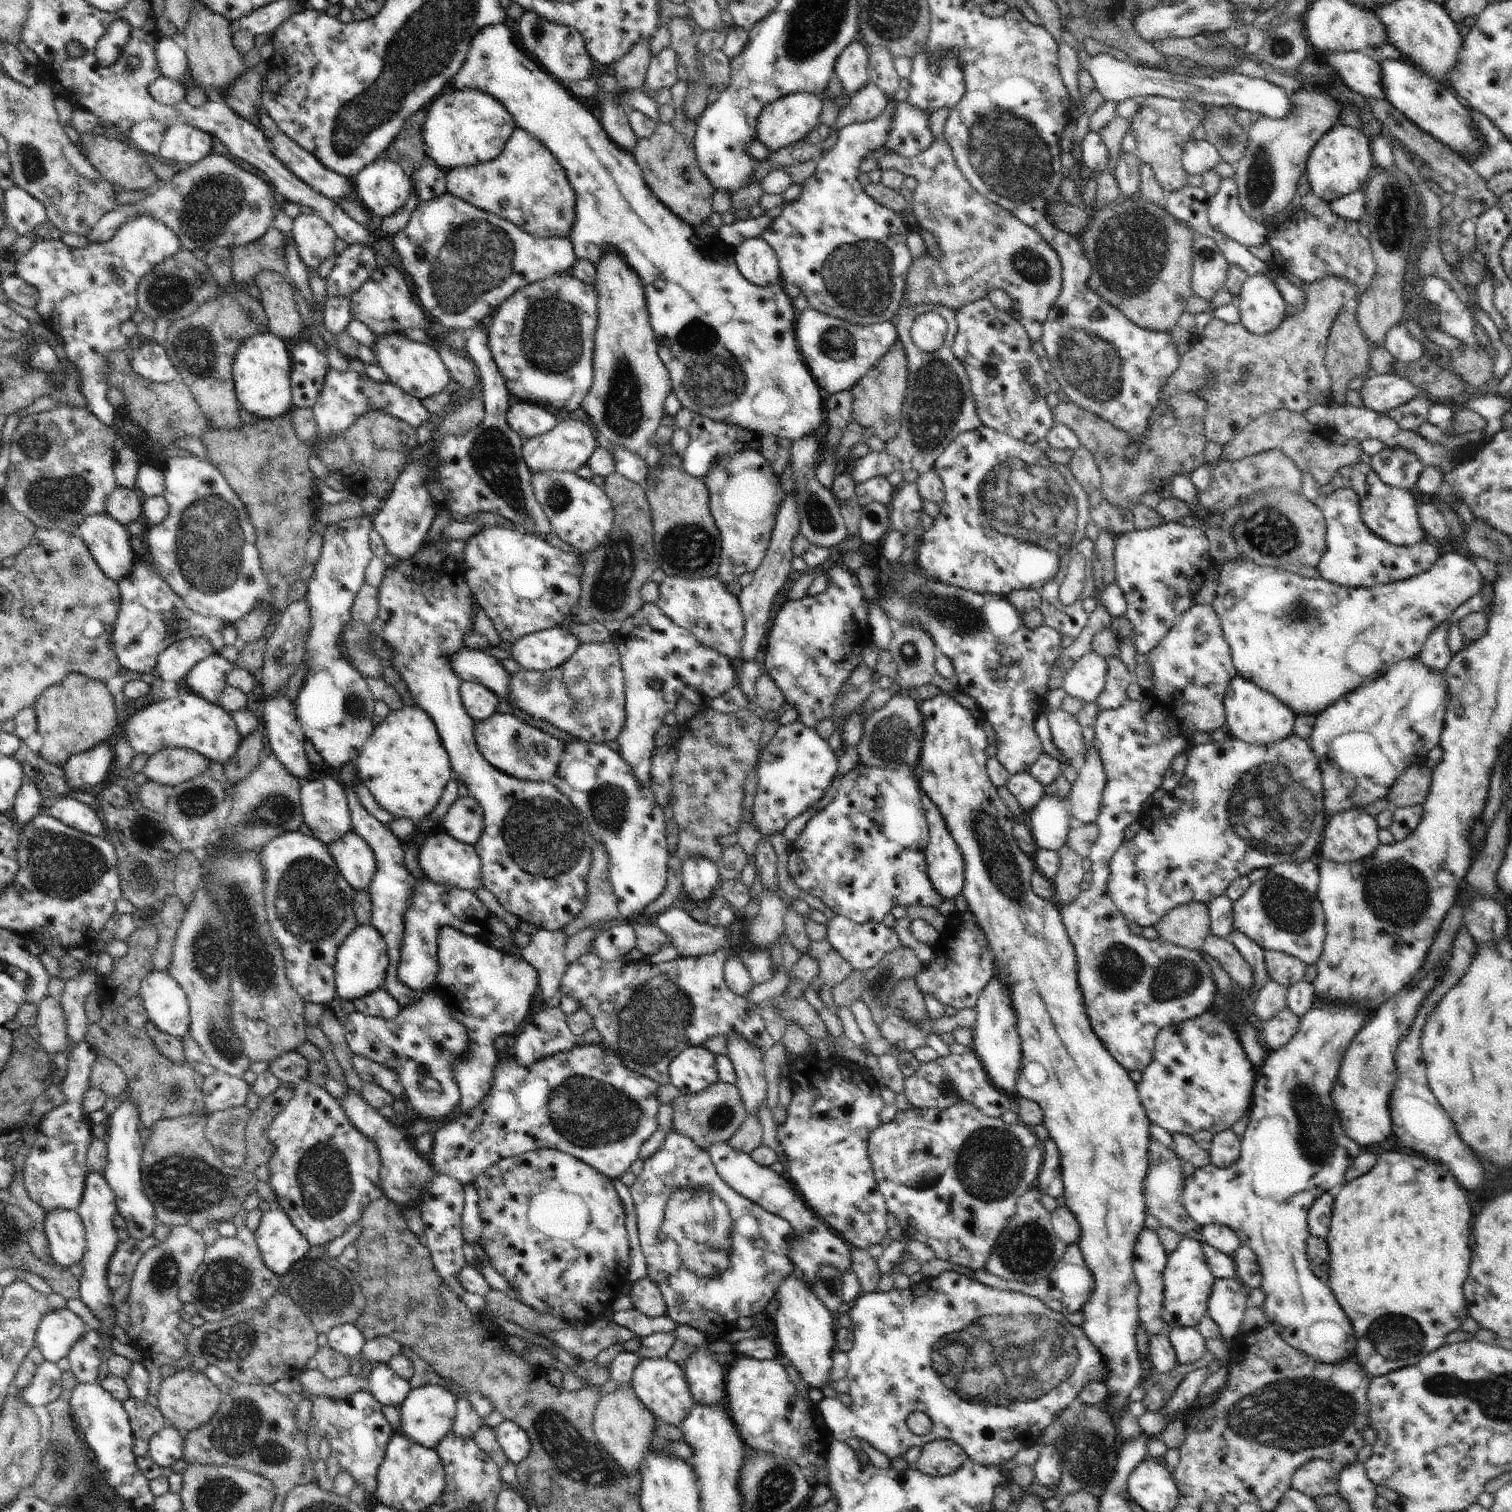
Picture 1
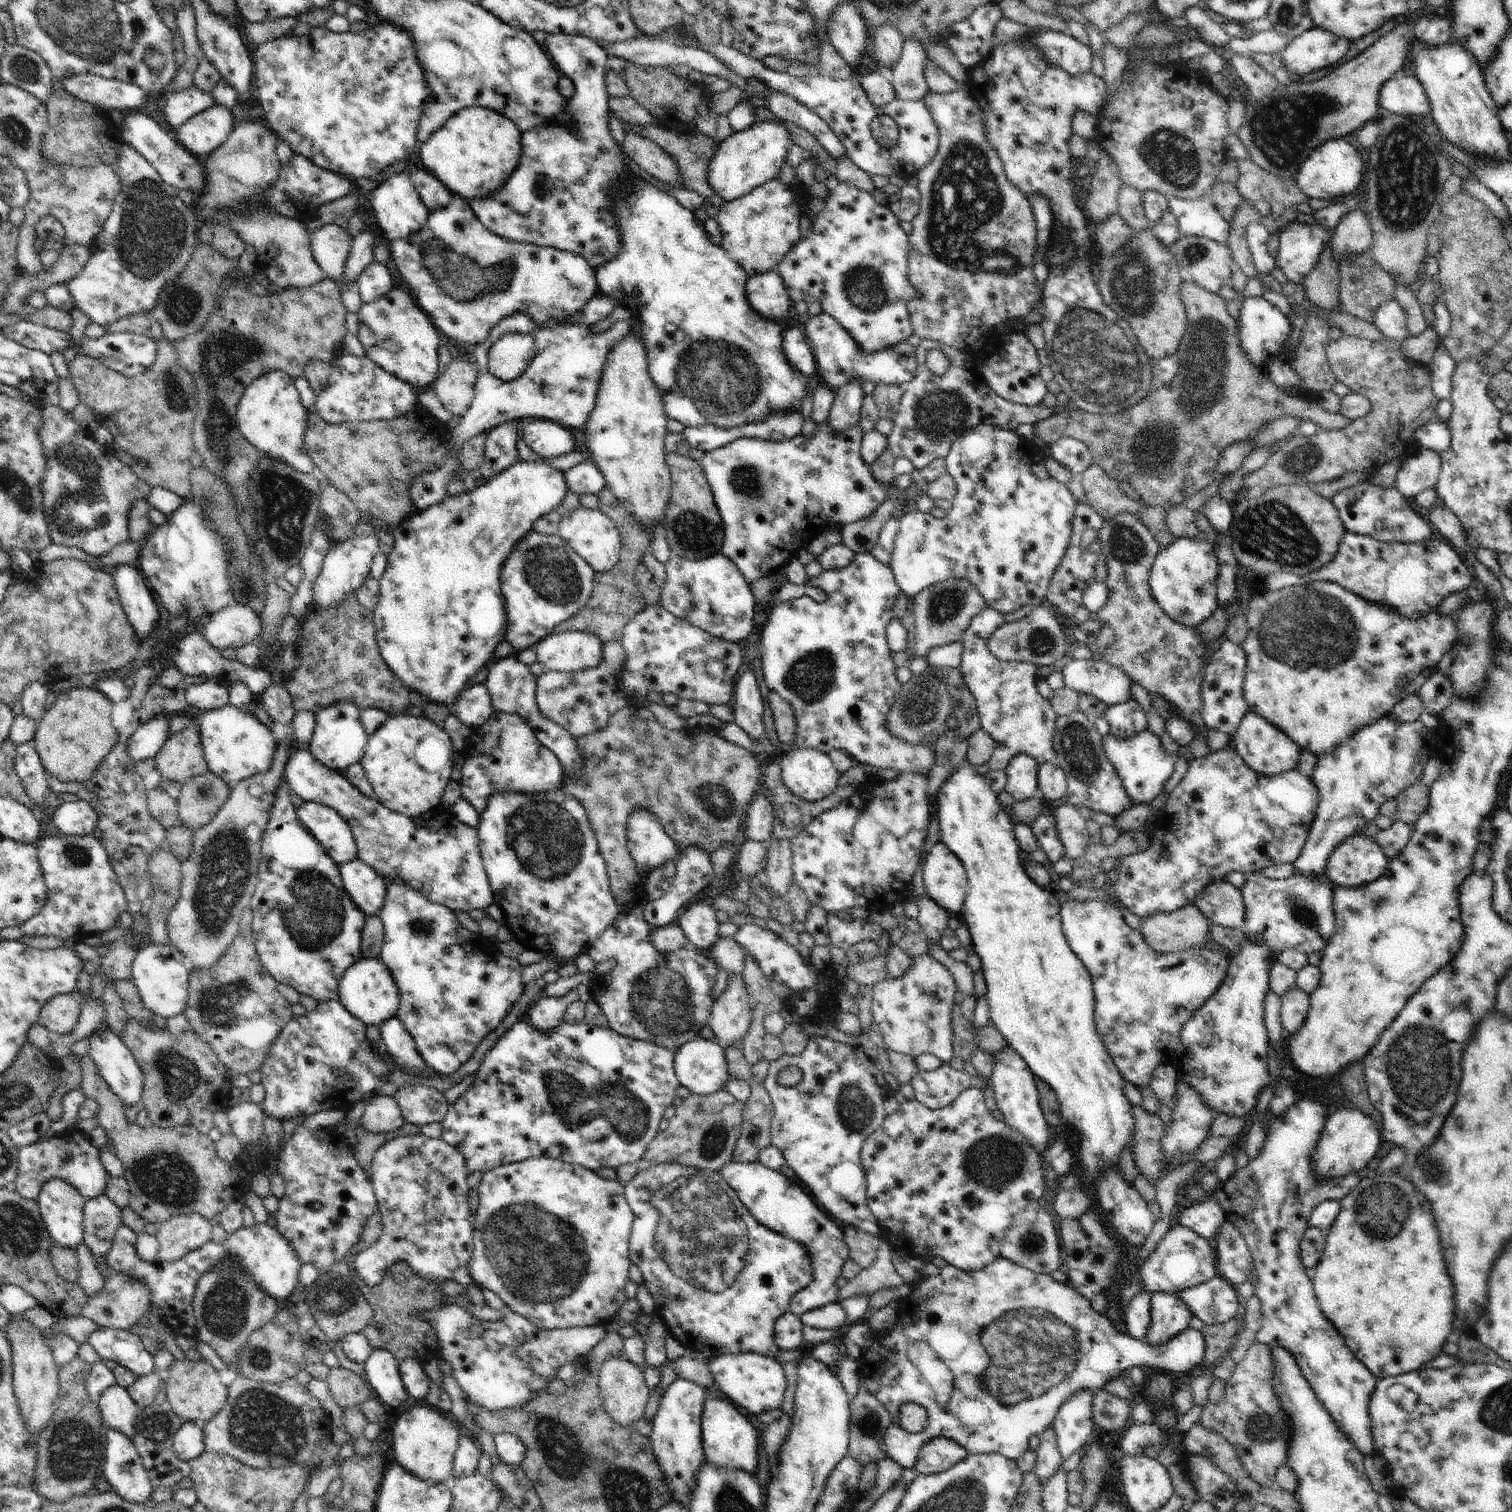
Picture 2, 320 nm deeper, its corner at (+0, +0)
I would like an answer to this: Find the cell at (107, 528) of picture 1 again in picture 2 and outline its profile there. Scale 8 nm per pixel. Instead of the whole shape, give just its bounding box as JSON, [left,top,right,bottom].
[112,564,160,641]

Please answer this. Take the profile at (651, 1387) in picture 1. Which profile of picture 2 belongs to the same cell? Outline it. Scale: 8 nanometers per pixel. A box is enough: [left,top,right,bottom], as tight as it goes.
[649,1378,706,1508]

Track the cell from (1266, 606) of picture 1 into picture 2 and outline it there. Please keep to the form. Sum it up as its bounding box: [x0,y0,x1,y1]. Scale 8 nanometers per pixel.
[1241,581,1475,757]

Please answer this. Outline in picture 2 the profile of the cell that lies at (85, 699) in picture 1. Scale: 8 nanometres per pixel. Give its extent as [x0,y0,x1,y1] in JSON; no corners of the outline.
[34,688,118,782]

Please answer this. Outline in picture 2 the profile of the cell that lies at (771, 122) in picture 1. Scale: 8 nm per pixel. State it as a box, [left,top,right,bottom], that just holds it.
[708,121,792,202]

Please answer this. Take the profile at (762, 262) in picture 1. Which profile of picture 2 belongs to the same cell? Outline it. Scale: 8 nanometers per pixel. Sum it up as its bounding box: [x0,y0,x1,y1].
[746,270,794,320]

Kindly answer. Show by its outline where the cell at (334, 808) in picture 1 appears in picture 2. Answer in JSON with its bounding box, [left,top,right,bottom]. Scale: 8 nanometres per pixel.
[297,801,357,866]

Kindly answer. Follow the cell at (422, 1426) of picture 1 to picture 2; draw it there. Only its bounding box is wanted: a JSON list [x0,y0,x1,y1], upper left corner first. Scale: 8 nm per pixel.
[391,1402,460,1483]

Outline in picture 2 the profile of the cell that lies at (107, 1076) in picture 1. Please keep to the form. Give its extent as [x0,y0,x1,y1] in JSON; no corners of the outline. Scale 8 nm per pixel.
[81,1054,268,1224]

